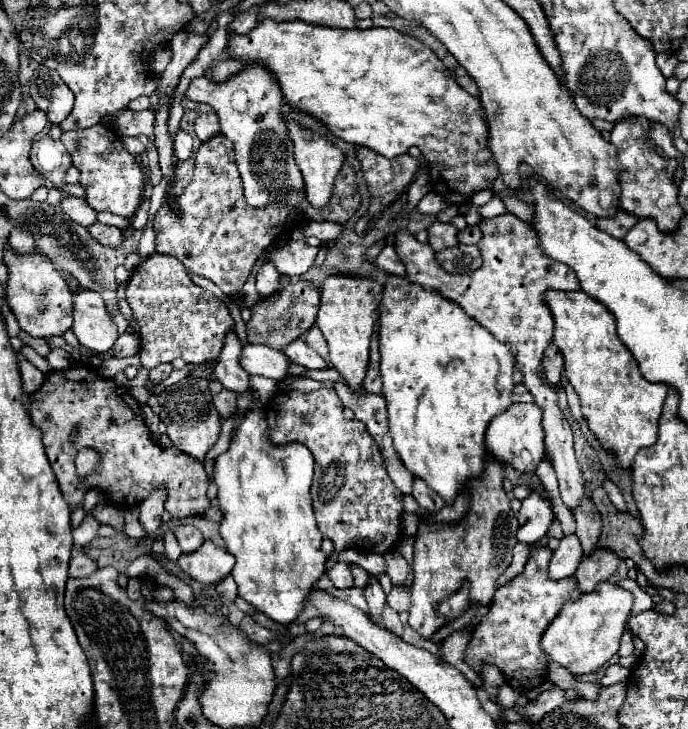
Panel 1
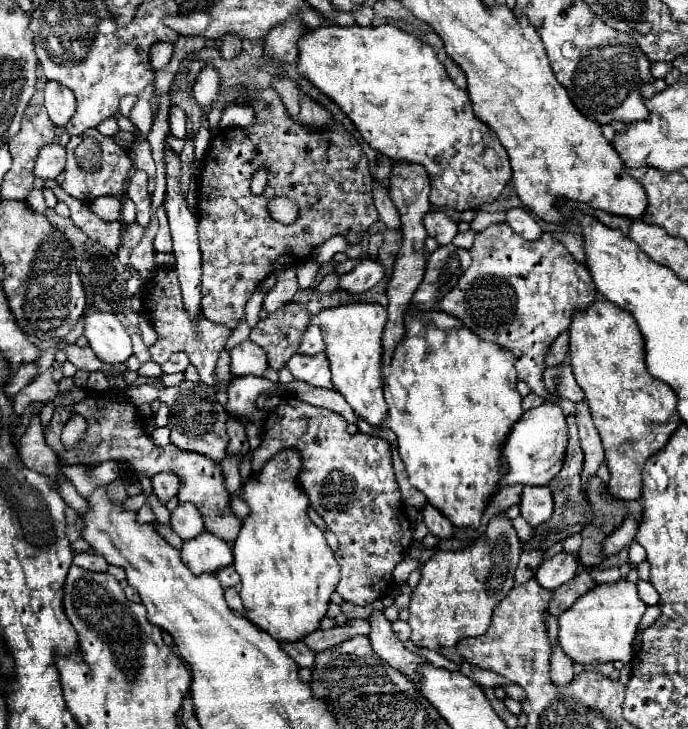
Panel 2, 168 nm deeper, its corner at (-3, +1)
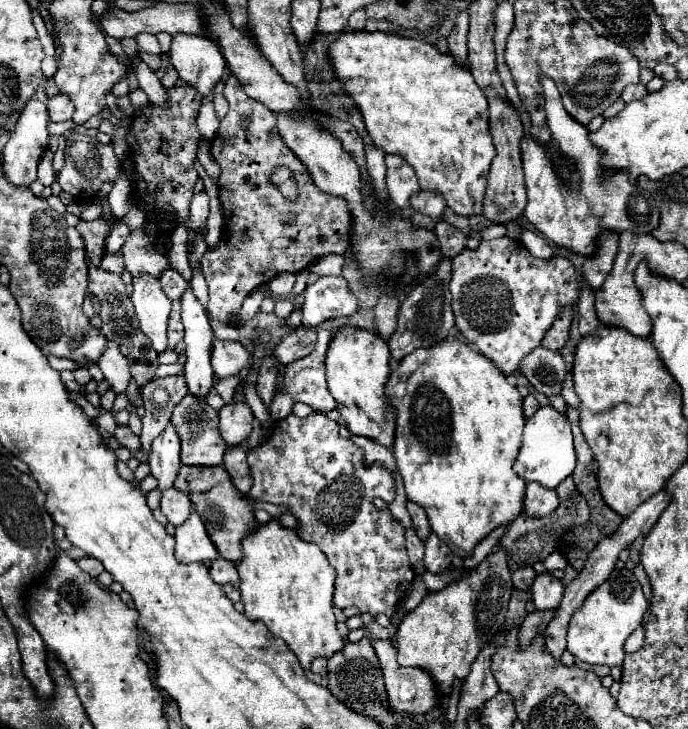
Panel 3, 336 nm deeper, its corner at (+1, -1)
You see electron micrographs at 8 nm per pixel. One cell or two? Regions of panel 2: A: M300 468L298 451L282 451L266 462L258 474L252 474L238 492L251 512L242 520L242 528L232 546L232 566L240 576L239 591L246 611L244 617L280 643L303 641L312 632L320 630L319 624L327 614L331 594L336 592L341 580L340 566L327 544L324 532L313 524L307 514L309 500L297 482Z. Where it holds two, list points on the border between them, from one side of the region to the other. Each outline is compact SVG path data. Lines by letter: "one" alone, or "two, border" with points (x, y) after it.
A: one

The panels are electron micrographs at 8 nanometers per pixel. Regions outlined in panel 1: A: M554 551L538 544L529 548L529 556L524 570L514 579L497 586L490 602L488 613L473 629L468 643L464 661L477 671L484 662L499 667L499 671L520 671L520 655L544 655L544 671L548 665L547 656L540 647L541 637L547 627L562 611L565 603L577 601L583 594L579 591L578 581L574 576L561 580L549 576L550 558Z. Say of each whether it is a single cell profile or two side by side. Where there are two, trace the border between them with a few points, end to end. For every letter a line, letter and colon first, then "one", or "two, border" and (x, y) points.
A: one

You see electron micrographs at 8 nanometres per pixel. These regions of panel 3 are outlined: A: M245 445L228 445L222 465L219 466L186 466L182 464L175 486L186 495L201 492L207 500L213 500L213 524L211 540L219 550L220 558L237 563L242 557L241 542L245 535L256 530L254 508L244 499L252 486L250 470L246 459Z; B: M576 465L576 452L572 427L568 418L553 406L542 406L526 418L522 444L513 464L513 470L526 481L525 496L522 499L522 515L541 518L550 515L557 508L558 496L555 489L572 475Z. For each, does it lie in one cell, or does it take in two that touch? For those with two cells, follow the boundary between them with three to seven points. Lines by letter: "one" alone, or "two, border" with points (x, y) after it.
A: two, border (222, 465), (228, 473), (233, 486), (243, 495)
B: two, border (526, 483), (533, 481), (553, 489)

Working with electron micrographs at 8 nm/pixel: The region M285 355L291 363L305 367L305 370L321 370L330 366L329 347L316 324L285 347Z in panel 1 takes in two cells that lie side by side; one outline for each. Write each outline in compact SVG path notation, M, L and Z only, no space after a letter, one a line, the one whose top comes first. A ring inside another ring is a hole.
M316 324L311 327L309 331L306 331L305 335L303 335L303 339L310 345L310 348L314 349L318 355L322 356L322 359L329 362L329 347Z
M303 336L294 339L289 346L285 347L285 355L290 358L291 363L305 367L305 370L321 370L330 366L329 362L310 348Z

